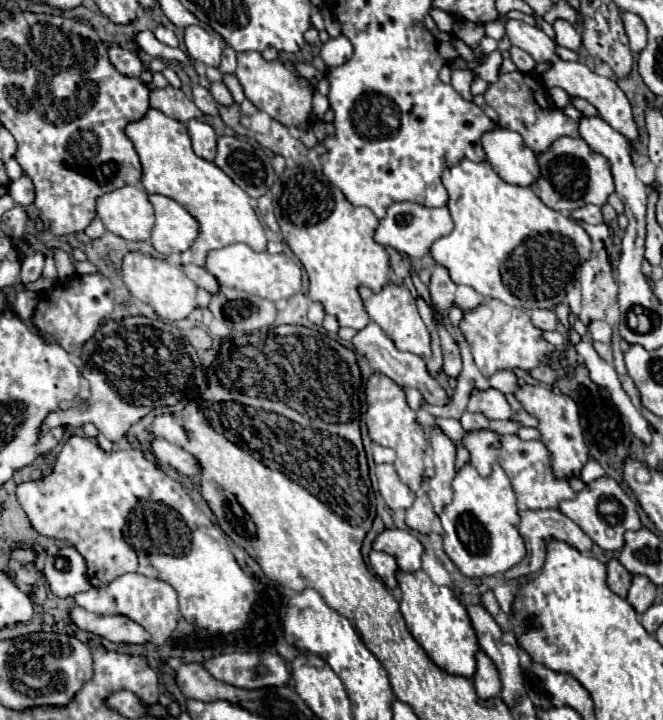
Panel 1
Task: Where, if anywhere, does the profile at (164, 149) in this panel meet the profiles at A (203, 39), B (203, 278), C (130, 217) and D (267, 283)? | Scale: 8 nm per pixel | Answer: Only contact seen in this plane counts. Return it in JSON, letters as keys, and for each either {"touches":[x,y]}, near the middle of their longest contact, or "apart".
{"A":"apart","B":{"touches":[196,264]},"C":{"touches":[144,189]},"D":{"touches":[232,244]}}

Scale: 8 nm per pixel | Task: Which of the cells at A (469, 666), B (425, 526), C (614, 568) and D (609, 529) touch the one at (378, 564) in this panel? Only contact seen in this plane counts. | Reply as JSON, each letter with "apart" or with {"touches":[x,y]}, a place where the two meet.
{"A":{"touches":[397,580]},"B":"apart","C":"apart","D":"apart"}

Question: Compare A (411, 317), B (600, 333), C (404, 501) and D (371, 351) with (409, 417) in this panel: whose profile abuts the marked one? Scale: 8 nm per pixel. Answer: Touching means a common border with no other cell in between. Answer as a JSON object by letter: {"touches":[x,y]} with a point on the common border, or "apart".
{"A":"apart","B":"apart","C":{"touches":[402,480]},"D":{"touches":[389,378]}}

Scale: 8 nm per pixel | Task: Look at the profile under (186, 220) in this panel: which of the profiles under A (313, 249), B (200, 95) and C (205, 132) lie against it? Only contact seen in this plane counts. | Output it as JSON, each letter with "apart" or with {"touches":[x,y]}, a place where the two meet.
{"A":"apart","B":"apart","C":"apart"}

